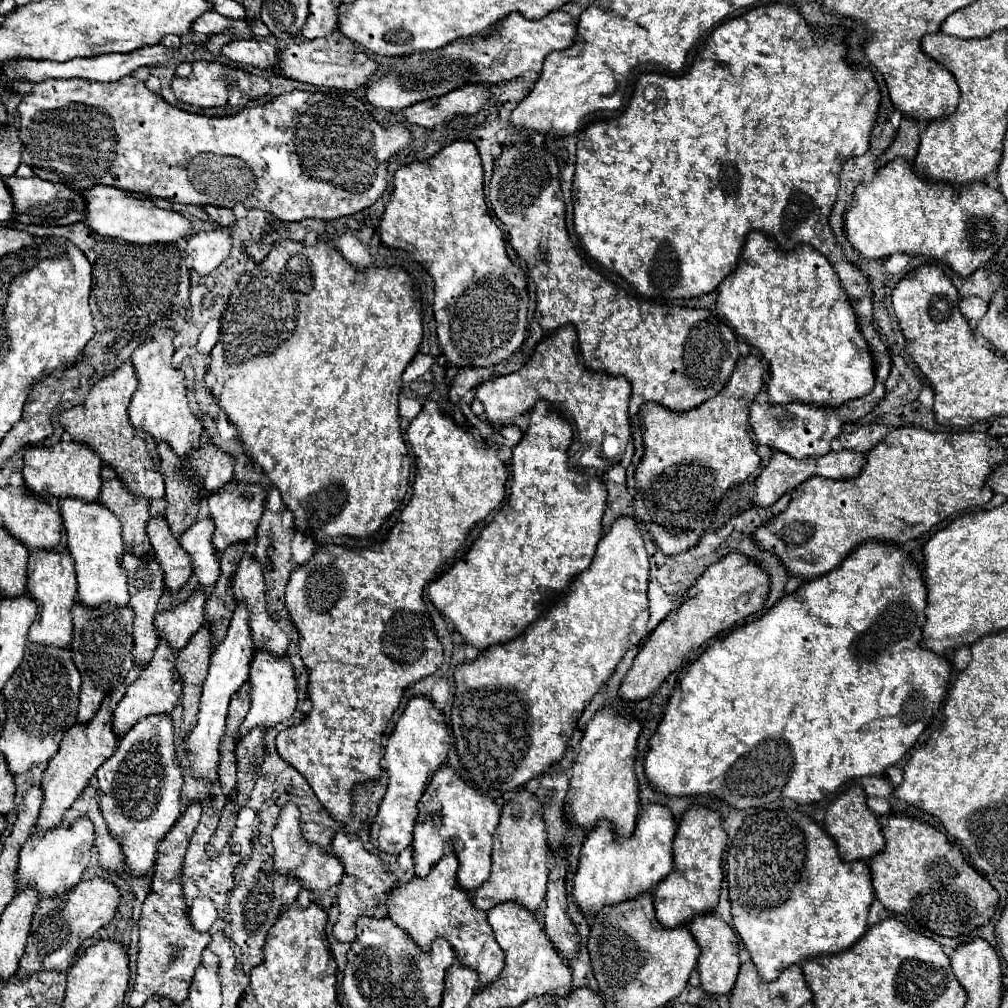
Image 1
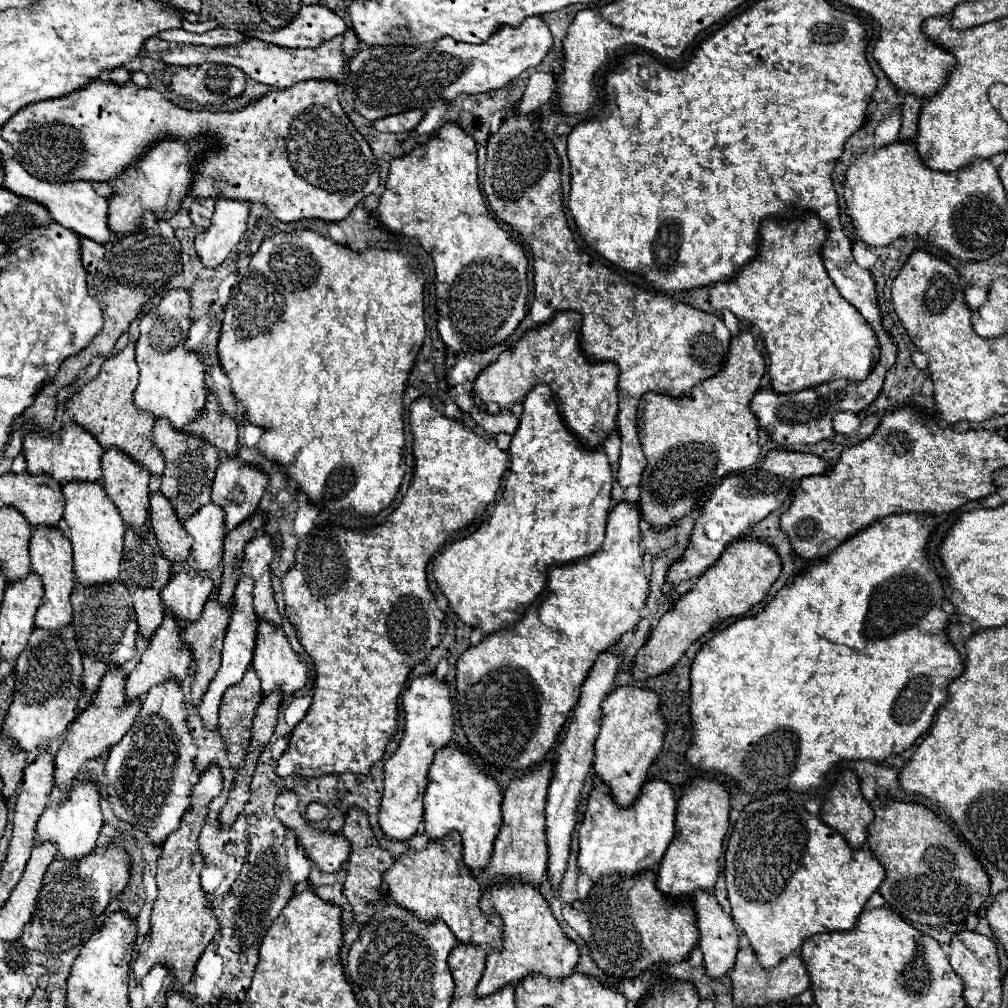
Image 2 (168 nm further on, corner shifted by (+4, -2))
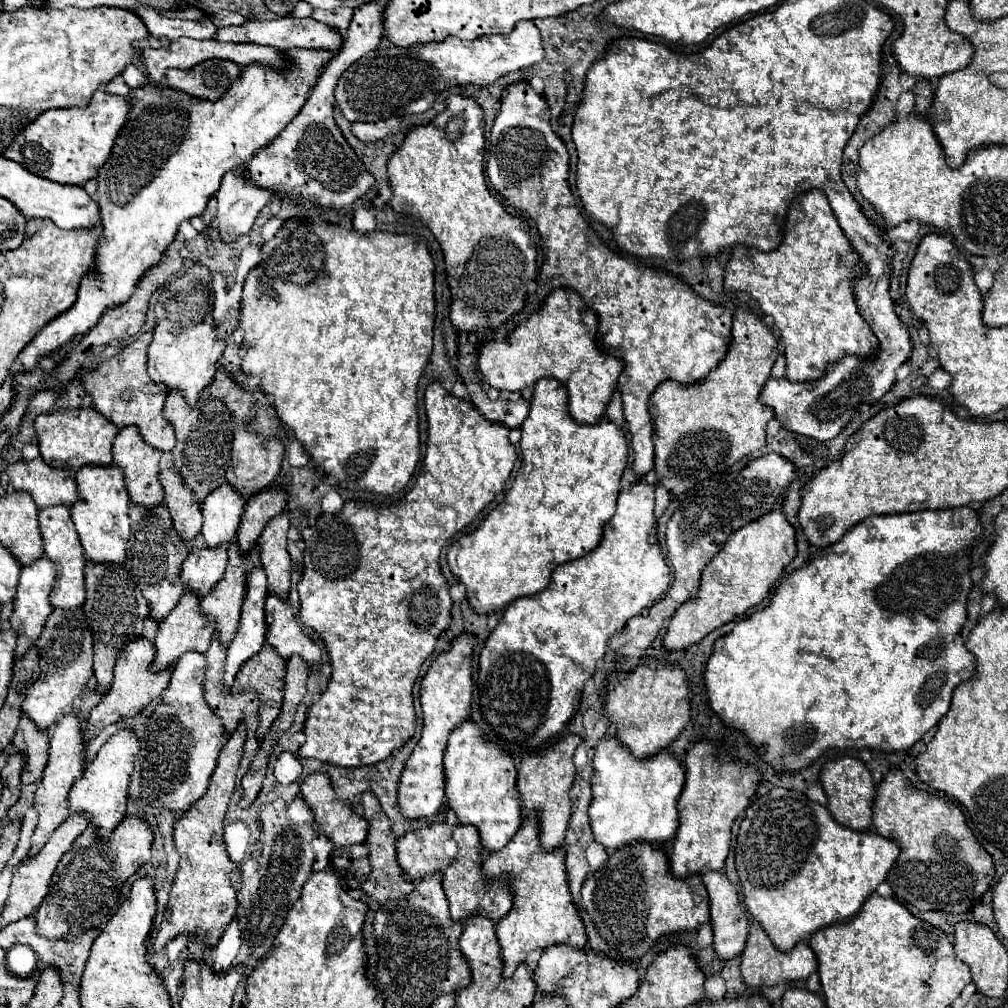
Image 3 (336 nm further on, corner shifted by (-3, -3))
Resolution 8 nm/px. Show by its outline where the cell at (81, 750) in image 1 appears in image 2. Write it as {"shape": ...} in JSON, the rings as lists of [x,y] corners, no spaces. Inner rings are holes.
{"shape":[[[110,668],[104,674],[92,704],[86,710],[82,710],[76,716],[76,720],[70,724],[70,728],[64,736],[64,742],[56,754],[56,784],[68,786],[70,782],[74,782],[74,778],[84,762],[106,754],[110,750],[110,746],[114,746],[130,730],[136,714],[142,708],[142,702],[140,700],[132,700],[132,702],[126,700],[124,682],[126,682],[126,672],[122,668]]]}

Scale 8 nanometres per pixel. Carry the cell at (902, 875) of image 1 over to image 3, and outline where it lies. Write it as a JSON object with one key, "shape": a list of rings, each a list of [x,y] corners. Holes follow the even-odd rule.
{"shape":[[[891,769],[877,785],[873,805],[875,833],[899,845],[901,855],[887,875],[897,901],[917,911],[967,913],[987,893],[995,867],[965,823],[961,809],[943,797],[921,791],[899,771]]]}

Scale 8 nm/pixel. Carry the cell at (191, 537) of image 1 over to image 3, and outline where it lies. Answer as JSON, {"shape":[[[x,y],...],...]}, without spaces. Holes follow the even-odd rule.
{"shape":[[[223,483],[219,489],[211,493],[201,505],[203,513],[203,529],[201,535],[205,537],[207,547],[215,549],[219,545],[231,547],[235,541],[235,533],[239,521],[243,517],[243,499],[237,491]]]}

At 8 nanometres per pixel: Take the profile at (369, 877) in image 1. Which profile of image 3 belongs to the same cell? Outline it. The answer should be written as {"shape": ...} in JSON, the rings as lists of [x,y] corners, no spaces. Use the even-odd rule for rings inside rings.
{"shape":[[[365,791],[361,795],[361,807],[363,807],[363,819],[369,821],[365,845],[369,849],[369,865],[371,865],[371,875],[367,881],[361,883],[361,889],[367,893],[367,897],[371,897],[379,905],[383,905],[387,899],[397,899],[397,897],[407,895],[413,889],[413,883],[405,881],[405,877],[399,869],[399,863],[395,857],[395,837],[391,833],[391,821],[387,819],[385,813],[383,813],[383,821],[381,821],[381,805],[379,805],[377,797],[373,793]]]}

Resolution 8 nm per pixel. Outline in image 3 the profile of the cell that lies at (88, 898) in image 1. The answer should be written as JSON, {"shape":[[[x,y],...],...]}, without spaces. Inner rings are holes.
{"shape":[[[127,815],[115,827],[115,833],[105,839],[99,839],[93,827],[87,827],[73,841],[51,877],[49,893],[35,911],[37,933],[47,939],[71,939],[87,933],[93,925],[101,929],[109,921],[111,907],[117,905],[121,885],[151,859],[151,843],[151,827],[137,817]]]}

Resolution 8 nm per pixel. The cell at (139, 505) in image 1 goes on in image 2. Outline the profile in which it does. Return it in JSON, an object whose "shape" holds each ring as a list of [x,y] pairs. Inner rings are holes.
{"shape":[[[110,448],[104,452],[102,456],[102,484],[108,492],[108,496],[114,500],[116,508],[120,510],[122,518],[126,524],[130,524],[132,528],[146,528],[146,522],[148,522],[148,480],[150,480],[150,472],[148,468],[136,464],[130,456],[126,456],[124,452],[116,450],[116,448]]]}

